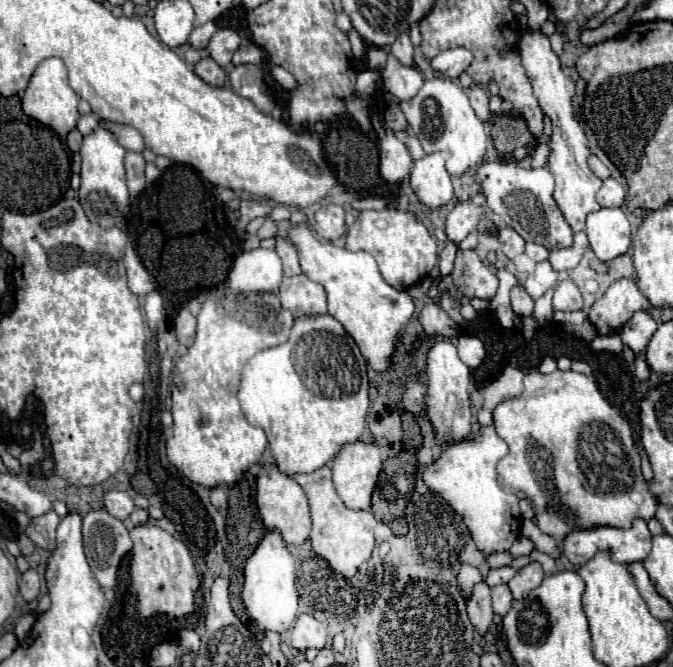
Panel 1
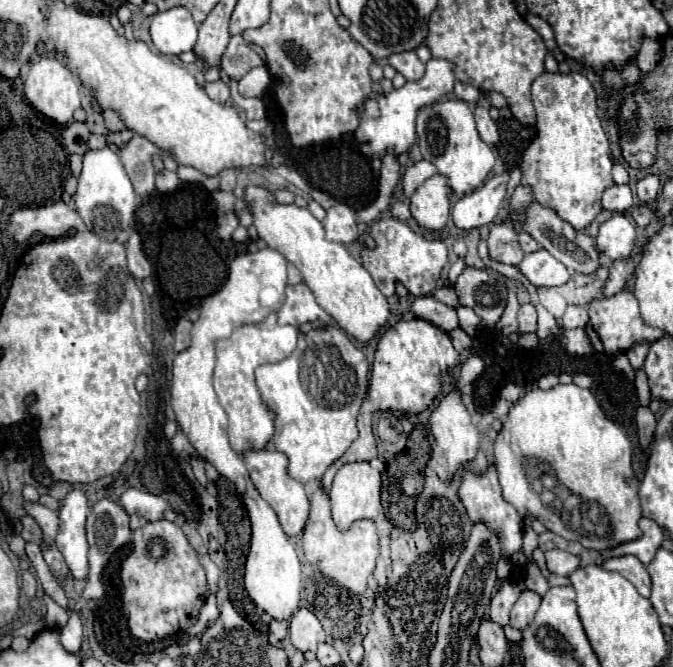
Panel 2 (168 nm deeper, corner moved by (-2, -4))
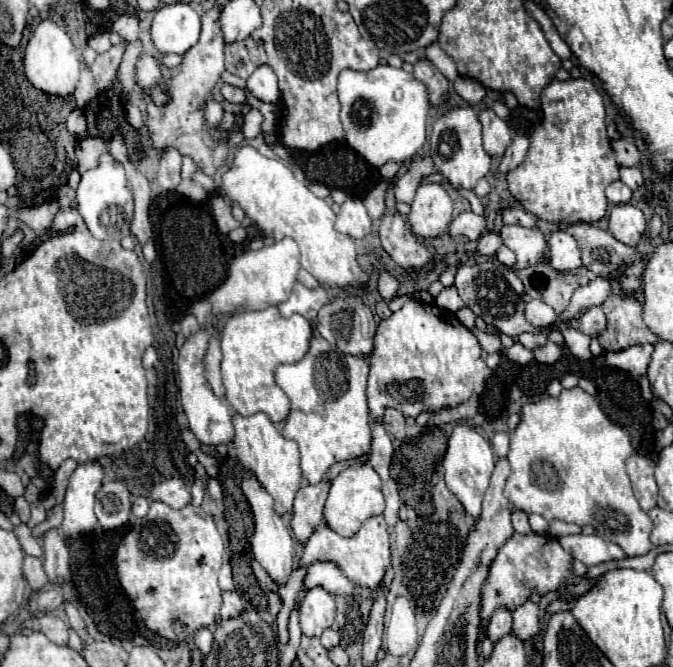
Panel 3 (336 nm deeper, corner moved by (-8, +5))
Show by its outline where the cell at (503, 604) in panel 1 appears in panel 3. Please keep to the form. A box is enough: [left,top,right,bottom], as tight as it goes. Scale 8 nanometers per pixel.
[486,610,512,644]

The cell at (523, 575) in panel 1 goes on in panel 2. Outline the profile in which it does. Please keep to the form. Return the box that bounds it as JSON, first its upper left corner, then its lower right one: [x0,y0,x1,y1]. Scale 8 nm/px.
[510,589,542,629]

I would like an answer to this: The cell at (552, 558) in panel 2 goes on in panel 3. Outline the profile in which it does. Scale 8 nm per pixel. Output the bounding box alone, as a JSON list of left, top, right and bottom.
[560,534,626,566]

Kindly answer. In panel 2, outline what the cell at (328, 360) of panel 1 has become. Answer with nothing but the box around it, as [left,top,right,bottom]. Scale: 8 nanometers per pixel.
[256,327,368,483]

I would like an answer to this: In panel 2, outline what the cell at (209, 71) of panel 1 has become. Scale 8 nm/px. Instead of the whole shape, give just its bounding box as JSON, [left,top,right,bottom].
[204,79,230,103]

